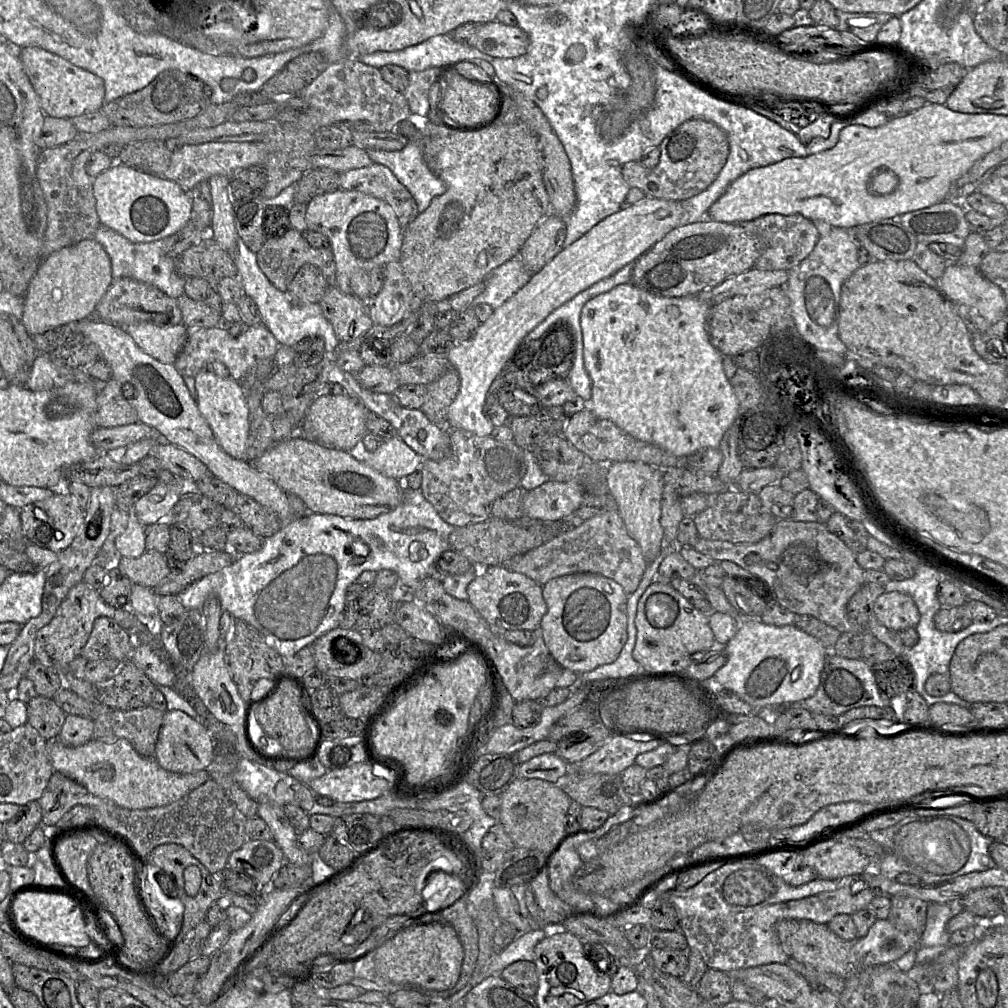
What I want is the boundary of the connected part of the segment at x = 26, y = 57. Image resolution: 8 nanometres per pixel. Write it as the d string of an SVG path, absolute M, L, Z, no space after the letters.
M40 47L21 48L19 58L45 116L71 119L103 106L105 87L100 77Z

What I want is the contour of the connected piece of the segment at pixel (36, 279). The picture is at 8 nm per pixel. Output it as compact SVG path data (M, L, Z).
M93 238L59 249L41 260L24 295L21 318L31 336L74 324L93 315L95 307L113 281L110 258Z

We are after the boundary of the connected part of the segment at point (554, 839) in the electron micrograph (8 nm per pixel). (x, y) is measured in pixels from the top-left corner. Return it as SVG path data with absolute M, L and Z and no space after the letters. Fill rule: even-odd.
M517 778L501 796L499 823L516 847L536 849L547 857L566 834L566 815L571 803L569 796L557 785L537 778Z

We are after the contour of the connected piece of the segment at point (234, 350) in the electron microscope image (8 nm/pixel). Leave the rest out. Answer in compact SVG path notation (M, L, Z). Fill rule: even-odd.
M262 324L247 327L244 333L238 337L231 336L223 325L190 329L187 341L173 365L181 376L195 378L199 372L206 369L208 363L219 361L226 366L230 377L240 382L256 362L274 358L278 347L279 343L275 336Z

